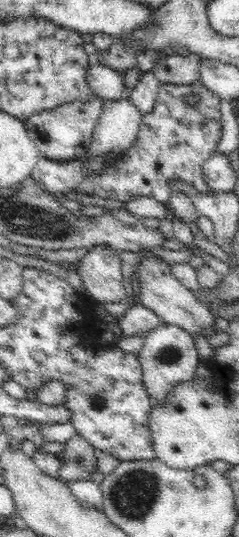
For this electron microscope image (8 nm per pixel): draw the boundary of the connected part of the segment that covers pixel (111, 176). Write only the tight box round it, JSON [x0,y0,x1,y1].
[30,80,222,204]

